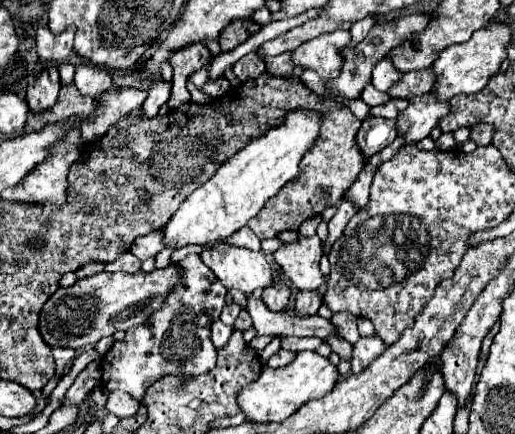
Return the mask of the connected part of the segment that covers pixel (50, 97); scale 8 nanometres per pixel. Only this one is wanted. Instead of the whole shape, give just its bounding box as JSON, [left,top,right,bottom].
[26,66,60,112]

